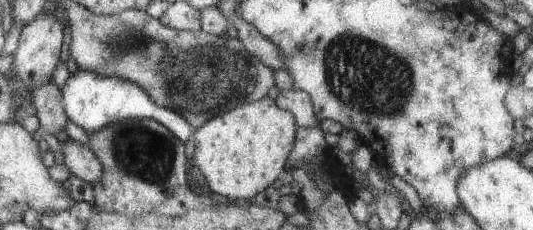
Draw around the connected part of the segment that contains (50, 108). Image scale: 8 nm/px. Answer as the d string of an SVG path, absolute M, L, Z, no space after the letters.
M51 81L36 88L31 96L44 134L57 135L64 130L69 118L64 110L62 89Z

